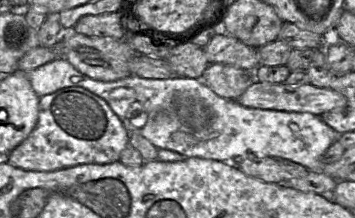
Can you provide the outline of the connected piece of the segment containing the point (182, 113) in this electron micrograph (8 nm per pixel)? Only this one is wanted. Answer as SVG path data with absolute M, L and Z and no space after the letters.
M59 57L34 70L26 72L35 93L39 97L52 94L64 88L82 87L104 99L119 117L128 133L140 134L158 149L168 149L184 157L199 157L224 162L235 162L245 156L284 158L303 165L311 172L323 172L326 164L323 155L336 140L338 134L320 116L312 113L287 112L248 108L237 100L217 95L201 79L174 77L151 79L130 75L111 82L91 79L81 74L64 57Z

